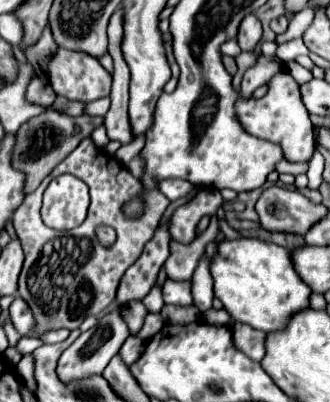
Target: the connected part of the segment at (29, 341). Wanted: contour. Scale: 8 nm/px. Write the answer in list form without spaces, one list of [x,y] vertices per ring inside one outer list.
[[[24,337],[18,345],[16,345],[16,349],[22,353],[22,355],[28,355],[28,353],[32,353],[34,349],[38,349],[38,347],[42,347],[44,345],[44,341],[42,339],[34,339],[34,337]]]

